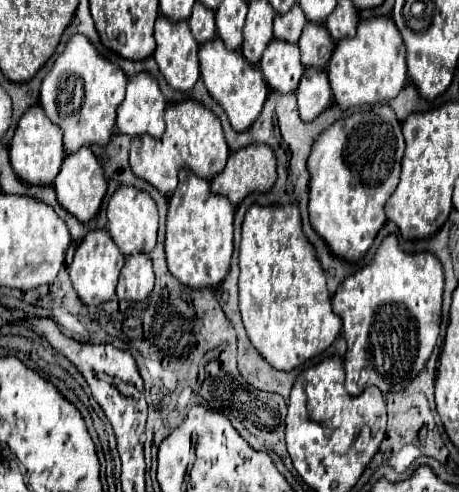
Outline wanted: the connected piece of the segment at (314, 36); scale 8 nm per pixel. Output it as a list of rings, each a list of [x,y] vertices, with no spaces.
[[[307,23],[305,31],[299,39],[299,49],[301,49],[301,63],[305,67],[313,67],[313,69],[325,69],[331,53],[333,53],[333,39],[329,35],[329,31],[325,29],[323,23]]]

